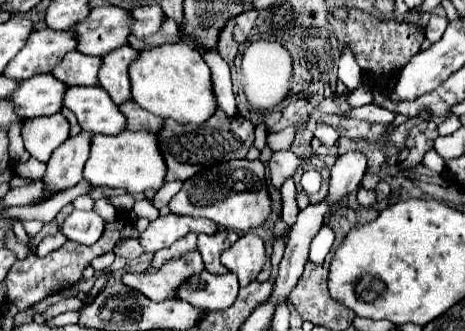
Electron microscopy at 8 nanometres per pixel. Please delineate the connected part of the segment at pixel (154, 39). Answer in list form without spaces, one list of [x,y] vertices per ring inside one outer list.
[[[171,18],[165,20],[165,24],[163,24],[161,30],[163,30],[163,32],[159,32],[157,36],[151,36],[151,38],[145,40],[145,44],[147,44],[149,50],[151,50],[151,48],[157,48],[157,46],[163,46],[163,44],[181,42],[181,32],[177,30],[177,26],[175,26],[175,22],[173,22]]]

